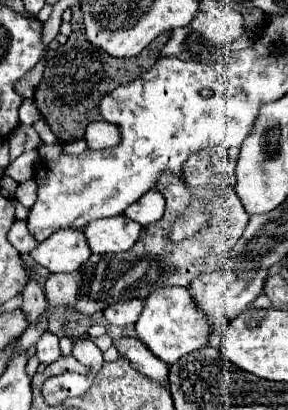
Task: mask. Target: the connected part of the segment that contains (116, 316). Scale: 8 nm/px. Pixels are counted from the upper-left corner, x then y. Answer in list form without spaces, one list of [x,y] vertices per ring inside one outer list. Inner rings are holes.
[[[127,299],[127,301],[119,301],[115,305],[109,305],[103,315],[111,325],[119,325],[119,327],[127,327],[131,323],[137,321],[139,313],[141,313],[143,301],[141,299]]]

